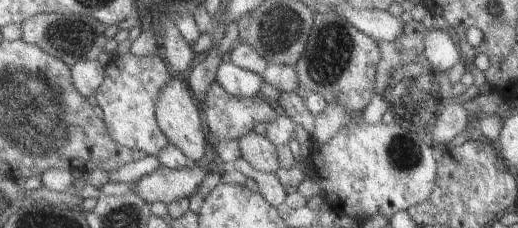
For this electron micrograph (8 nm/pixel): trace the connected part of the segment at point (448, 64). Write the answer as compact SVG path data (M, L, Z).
M430 28L426 31L423 42L423 56L435 71L446 72L450 70L454 64L462 60L462 54L463 49L461 44L455 44L454 40L452 40L446 31L434 28Z

